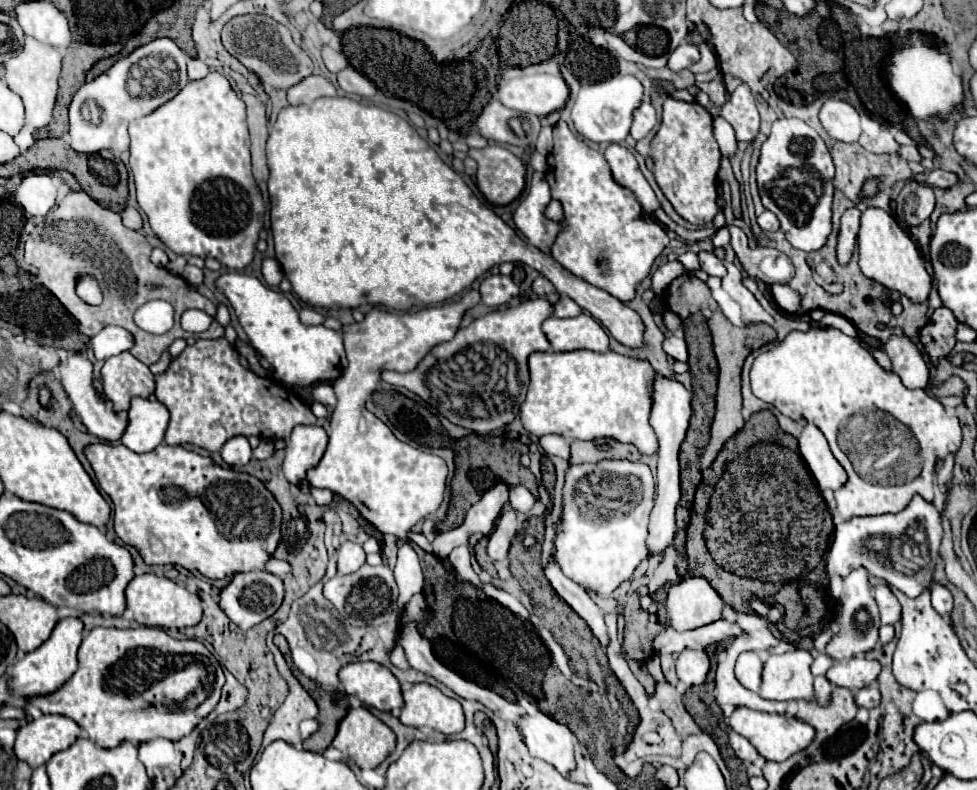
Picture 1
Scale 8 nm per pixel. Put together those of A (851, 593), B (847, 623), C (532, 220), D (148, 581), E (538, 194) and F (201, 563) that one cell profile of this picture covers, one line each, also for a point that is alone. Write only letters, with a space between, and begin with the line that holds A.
A B
C E
D
F

